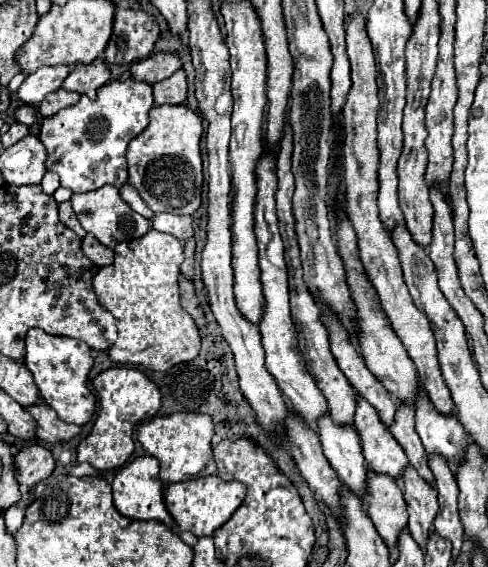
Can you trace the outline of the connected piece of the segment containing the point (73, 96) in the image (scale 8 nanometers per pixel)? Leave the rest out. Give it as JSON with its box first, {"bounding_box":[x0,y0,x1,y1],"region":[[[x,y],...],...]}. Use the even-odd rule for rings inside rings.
{"bounding_box":[38,88,80,116],"region":[[[60,88],[60,90],[48,94],[48,96],[40,102],[38,112],[40,112],[42,116],[52,116],[52,114],[56,114],[58,110],[62,110],[62,108],[66,108],[66,106],[76,104],[78,100],[80,100],[80,94],[76,94],[76,92],[66,92],[66,90]]]}

